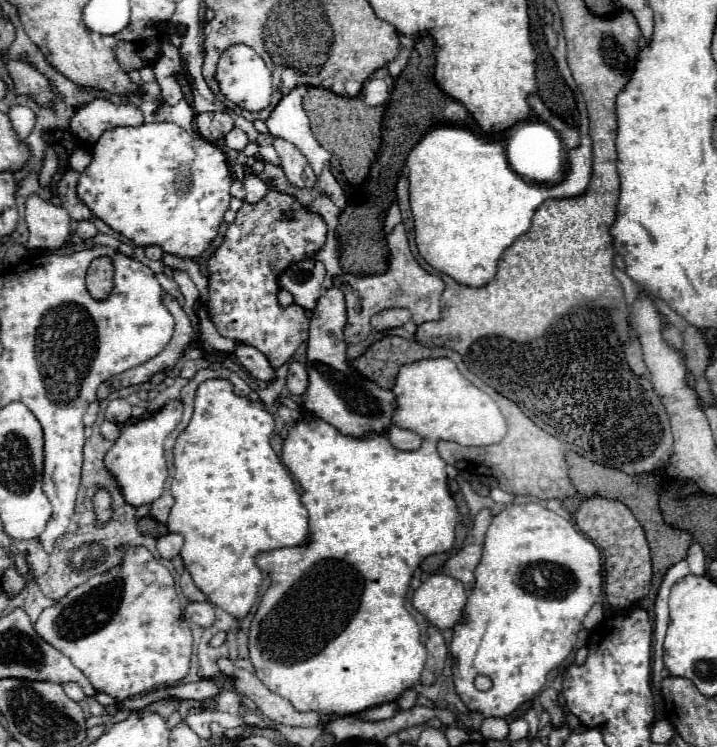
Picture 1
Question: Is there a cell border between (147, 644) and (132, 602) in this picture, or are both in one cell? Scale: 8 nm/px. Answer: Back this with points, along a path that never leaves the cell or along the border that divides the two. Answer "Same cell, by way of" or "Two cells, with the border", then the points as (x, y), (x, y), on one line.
Same cell, by way of (141, 639)

